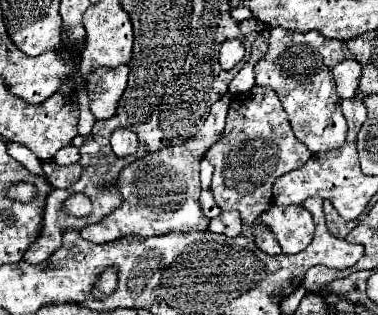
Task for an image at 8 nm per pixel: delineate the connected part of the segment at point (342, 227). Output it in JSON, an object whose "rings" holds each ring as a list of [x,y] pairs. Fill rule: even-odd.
{"rings":[[[323,201],[323,209],[325,209],[325,219],[327,219],[327,227],[335,237],[347,237],[349,231],[357,225],[357,221],[345,221],[339,217],[339,213],[333,209],[333,205],[329,201]]]}

